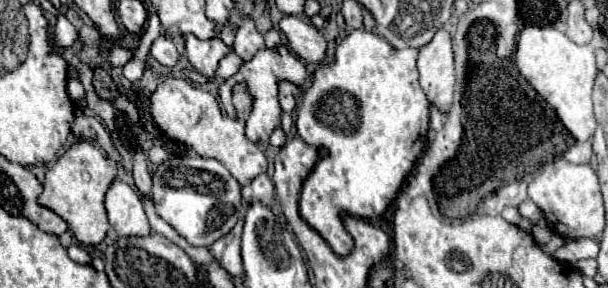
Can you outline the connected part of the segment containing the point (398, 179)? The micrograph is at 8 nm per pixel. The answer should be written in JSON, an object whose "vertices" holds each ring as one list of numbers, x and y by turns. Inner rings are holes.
{"vertices":[[363,28,351,30,349,36,337,46,335,58,315,68,313,82,297,104,295,126,301,140,309,146,327,150,327,156,317,162,315,170,303,184,299,214,339,256,347,256,353,248,353,240,343,226,343,216,351,214,369,220,383,214,427,144,429,102,419,86,415,66,417,52,417,48,397,50,389,46,385,38,379,38]]}

